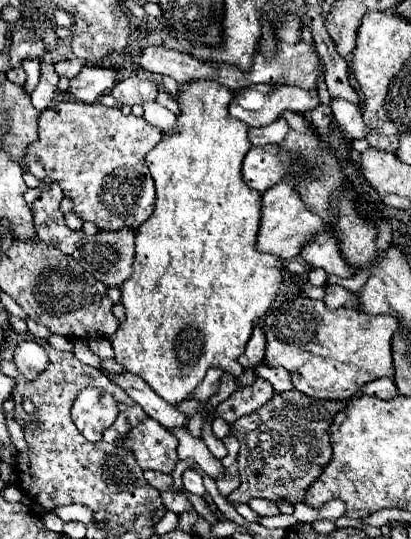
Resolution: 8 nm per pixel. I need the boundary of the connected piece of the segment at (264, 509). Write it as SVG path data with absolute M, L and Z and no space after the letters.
M254 500L254 502L250 504L250 508L252 508L256 514L260 514L260 516L276 516L276 514L280 514L280 512L278 512L278 506L276 506L274 502L268 502L268 500Z

